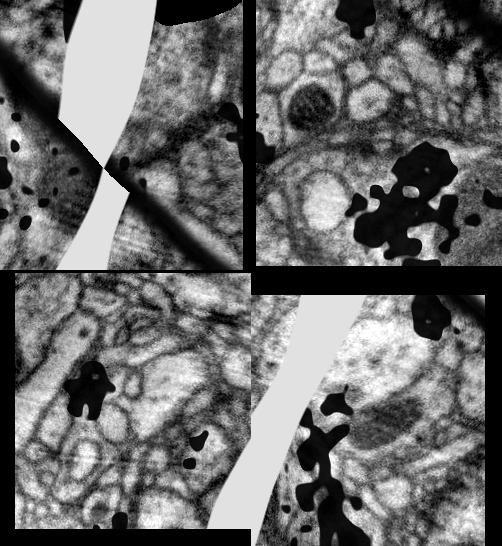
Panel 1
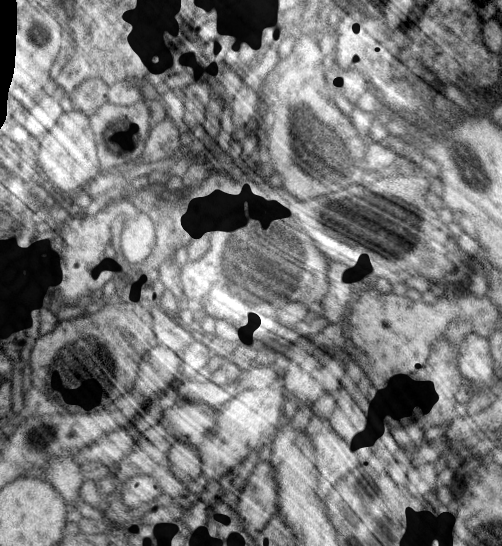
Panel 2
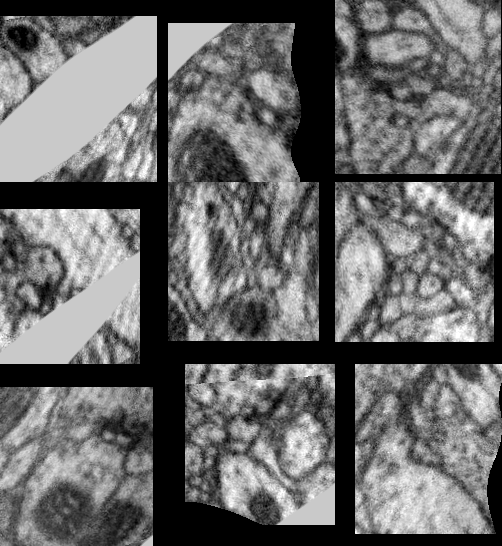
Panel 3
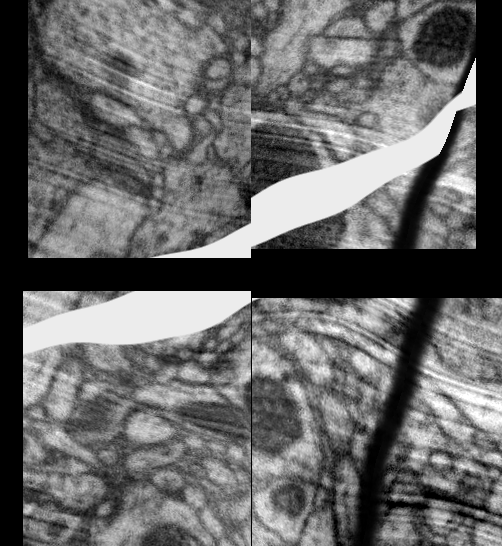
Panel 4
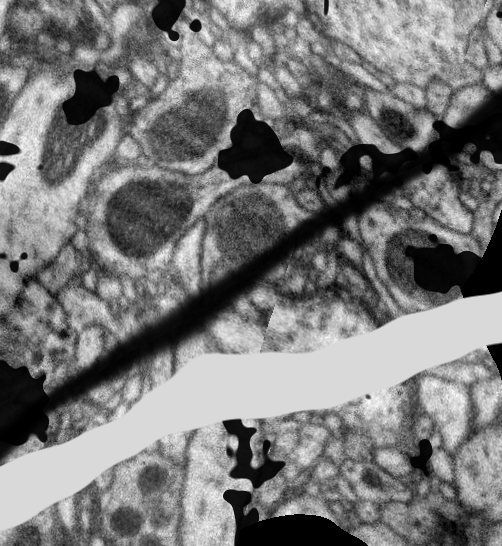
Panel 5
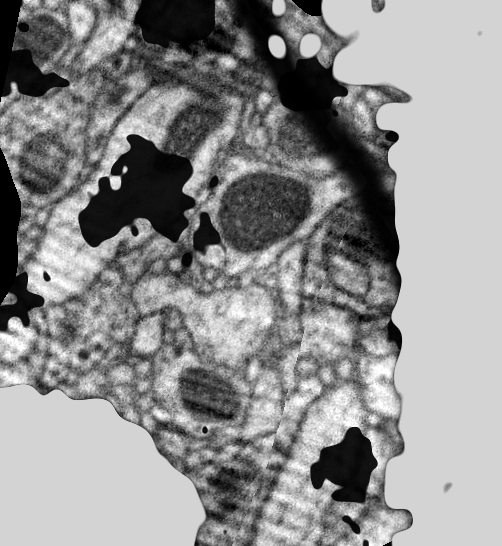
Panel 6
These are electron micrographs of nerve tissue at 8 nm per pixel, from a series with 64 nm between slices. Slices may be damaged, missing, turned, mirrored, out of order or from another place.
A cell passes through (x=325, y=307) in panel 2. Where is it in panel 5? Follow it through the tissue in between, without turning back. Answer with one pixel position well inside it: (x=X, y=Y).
(x=188, y=259)

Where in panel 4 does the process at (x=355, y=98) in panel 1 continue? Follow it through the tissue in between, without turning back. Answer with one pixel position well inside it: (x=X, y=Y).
(x=333, y=53)

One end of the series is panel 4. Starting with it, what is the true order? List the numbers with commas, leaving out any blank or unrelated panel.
4, 3, 1, 2, 6, 5

